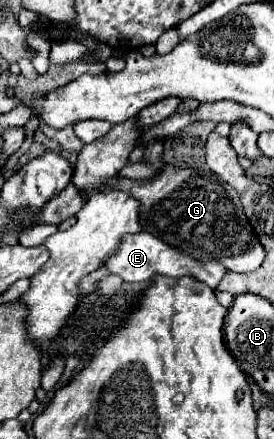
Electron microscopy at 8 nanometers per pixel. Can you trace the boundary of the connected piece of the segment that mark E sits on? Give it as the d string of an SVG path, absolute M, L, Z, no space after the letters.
M141 231L141 233L135 233L135 235L125 235L121 245L115 249L113 255L107 257L107 261L101 267L109 269L109 273L113 273L113 275L119 275L127 283L143 283L157 273L167 275L167 277L193 275L195 279L207 283L211 289L215 289L215 285L225 275L225 269L219 263L211 263L211 261L209 263L193 263L193 259L189 255L165 245L161 239L155 239L147 231Z

